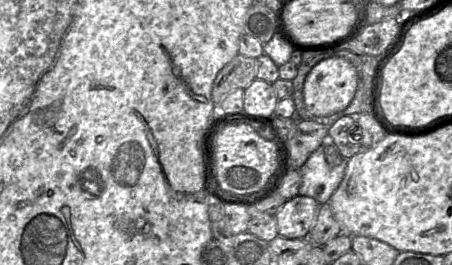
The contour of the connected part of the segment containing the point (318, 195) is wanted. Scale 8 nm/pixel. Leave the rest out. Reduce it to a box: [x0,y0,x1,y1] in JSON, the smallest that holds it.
[299,147,348,204]

